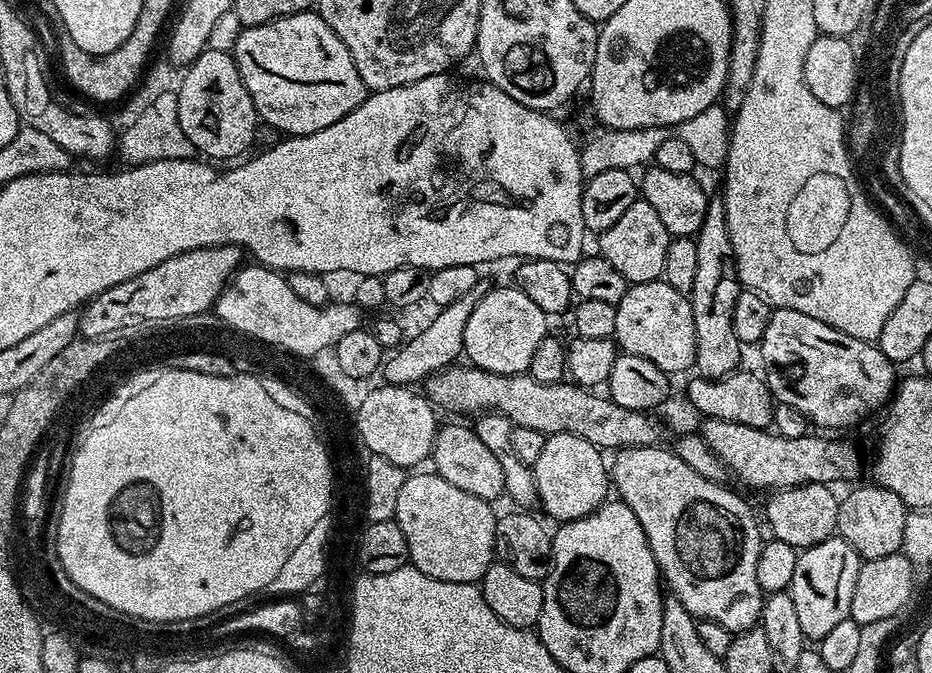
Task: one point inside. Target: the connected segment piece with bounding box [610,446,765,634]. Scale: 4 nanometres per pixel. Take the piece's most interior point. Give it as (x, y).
(705, 540)

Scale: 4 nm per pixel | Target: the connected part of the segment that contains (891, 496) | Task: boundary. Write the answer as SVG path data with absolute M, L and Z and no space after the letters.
M869 482L840 500L836 532L858 553L861 561L886 558L886 554L903 549L908 514L909 509L904 507L902 498L898 498L894 490L886 490L875 482Z

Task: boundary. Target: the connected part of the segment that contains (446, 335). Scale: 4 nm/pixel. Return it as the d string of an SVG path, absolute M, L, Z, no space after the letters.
M488 278L474 282L474 286L464 297L457 298L448 308L439 309L435 313L437 316L417 336L409 335L404 343L385 359L382 365L383 383L416 386L419 380L420 383L427 381L435 372L455 365L456 355L459 357L464 351L466 322L470 322L470 314L474 314L474 306L478 306L478 302L482 302L482 298L490 294L493 286L493 281L488 281Z

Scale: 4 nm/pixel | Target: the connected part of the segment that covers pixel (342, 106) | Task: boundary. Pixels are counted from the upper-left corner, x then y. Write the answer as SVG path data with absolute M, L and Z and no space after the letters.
M319 11L295 12L289 16L279 16L265 24L253 24L239 29L234 47L234 59L242 82L250 94L256 107L256 115L280 134L288 136L305 136L318 130L326 130L326 126L334 126L346 114L350 114L363 102L366 89L358 74L358 66L354 66L354 58L350 50L328 28L328 24L320 17Z

